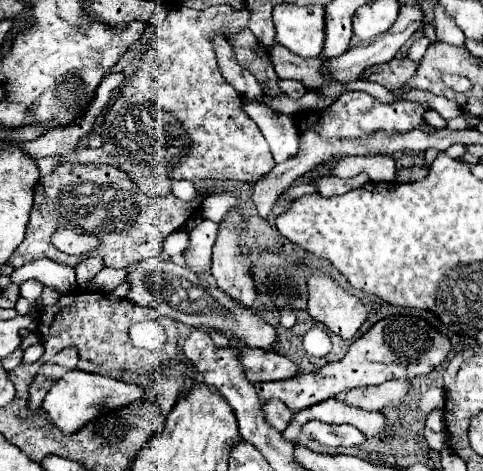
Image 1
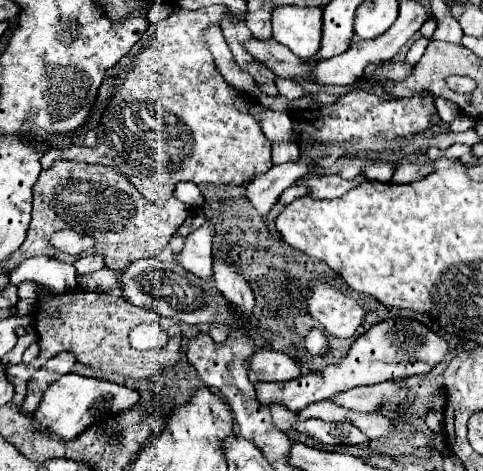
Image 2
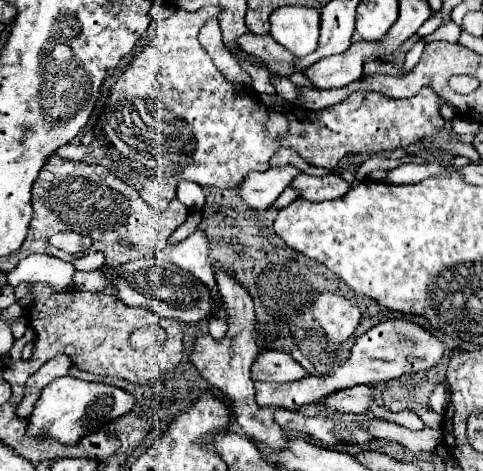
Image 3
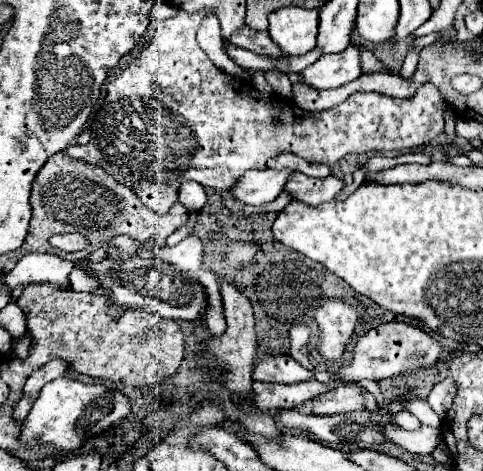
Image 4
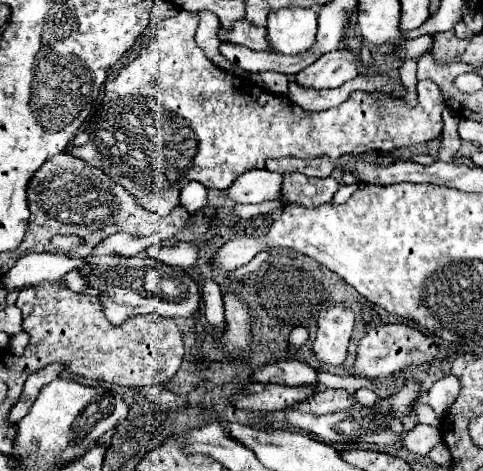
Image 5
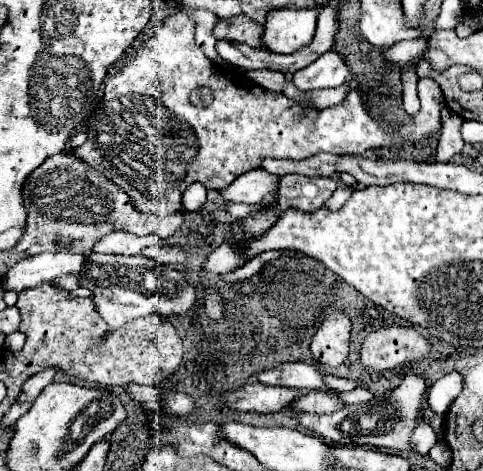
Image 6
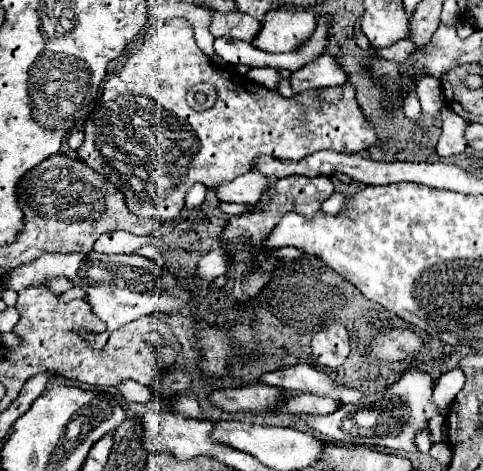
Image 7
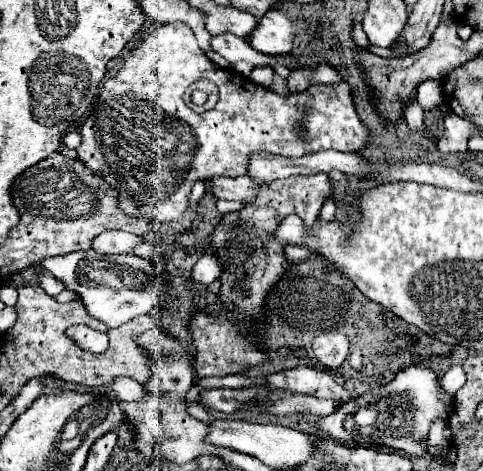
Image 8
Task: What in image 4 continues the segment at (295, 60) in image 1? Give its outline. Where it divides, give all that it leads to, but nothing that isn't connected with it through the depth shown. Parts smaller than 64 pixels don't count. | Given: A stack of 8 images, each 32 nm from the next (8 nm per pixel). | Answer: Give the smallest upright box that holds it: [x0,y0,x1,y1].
[230,24,284,58]

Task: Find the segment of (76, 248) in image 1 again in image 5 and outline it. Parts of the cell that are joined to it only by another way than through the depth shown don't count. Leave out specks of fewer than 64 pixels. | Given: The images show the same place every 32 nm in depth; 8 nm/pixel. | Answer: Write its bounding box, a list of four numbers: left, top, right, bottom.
[52,236,82,252]

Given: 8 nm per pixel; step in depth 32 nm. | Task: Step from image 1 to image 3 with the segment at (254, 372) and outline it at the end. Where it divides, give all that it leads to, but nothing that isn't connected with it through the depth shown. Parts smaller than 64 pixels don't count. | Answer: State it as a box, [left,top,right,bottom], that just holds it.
[252,352,308,382]

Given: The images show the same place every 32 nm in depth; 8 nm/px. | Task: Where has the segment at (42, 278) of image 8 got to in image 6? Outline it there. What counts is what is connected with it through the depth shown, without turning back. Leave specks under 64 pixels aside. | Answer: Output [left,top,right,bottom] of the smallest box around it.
[52,274,80,290]

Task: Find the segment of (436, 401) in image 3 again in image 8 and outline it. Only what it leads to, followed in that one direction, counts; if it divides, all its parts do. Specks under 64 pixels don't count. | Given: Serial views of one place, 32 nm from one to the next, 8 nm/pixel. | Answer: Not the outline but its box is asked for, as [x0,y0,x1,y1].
[442,365,466,396]

